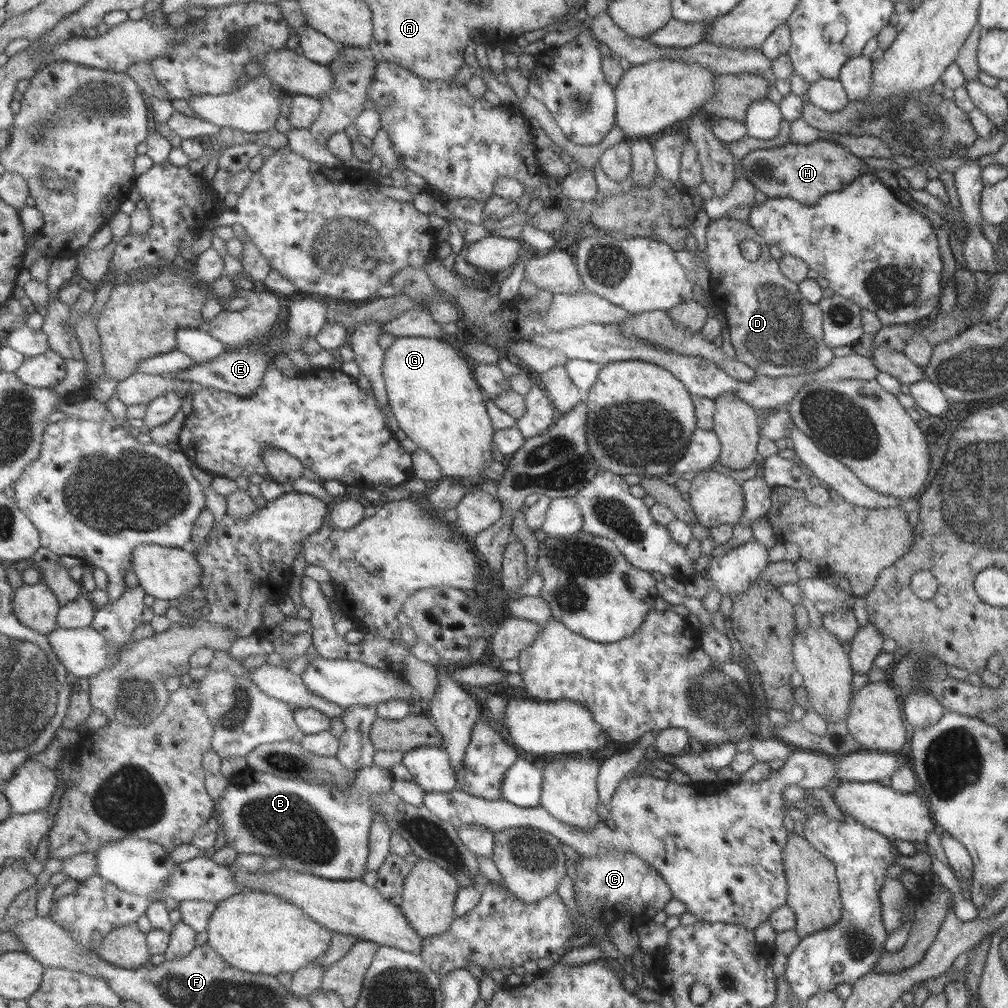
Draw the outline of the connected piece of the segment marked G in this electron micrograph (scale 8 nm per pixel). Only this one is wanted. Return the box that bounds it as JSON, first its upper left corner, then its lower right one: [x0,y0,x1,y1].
[382,336,494,484]

